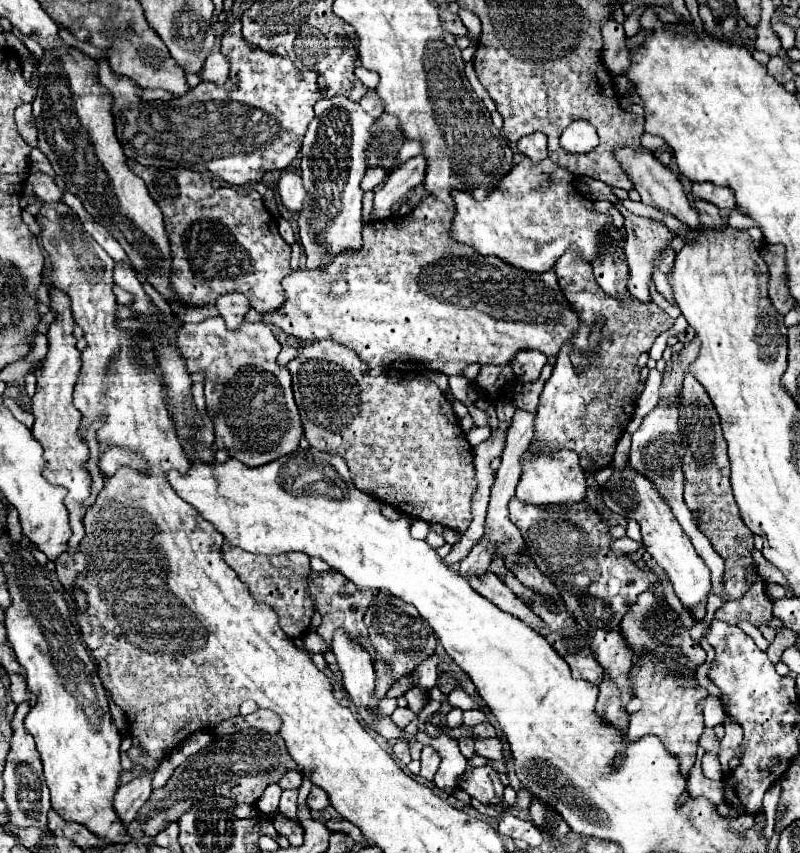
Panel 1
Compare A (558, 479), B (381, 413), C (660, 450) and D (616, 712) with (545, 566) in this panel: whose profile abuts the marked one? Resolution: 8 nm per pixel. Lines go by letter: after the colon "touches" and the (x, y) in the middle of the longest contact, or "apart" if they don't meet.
A: touches (548, 505)
B: apart
C: apart
D: touches (618, 690)

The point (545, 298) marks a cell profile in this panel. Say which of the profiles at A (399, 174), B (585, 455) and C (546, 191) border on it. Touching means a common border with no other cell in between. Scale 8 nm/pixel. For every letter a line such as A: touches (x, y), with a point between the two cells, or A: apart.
A: touches (382, 218)
B: touches (571, 307)
C: touches (491, 255)

